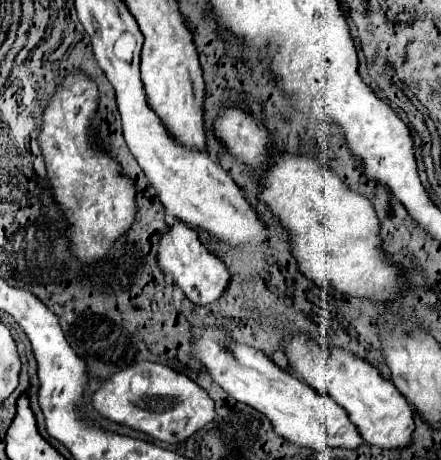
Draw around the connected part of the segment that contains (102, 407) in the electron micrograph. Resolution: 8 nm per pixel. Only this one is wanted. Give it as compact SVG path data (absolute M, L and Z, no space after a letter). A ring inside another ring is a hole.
M134 363L112 375L96 393L94 407L110 421L128 425L158 441L178 443L210 423L216 415L210 395L196 385L190 377L162 365L162 363Z

